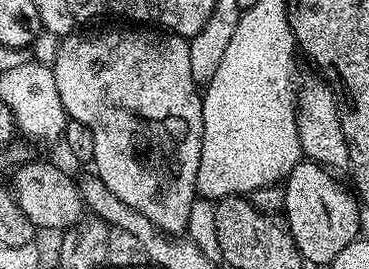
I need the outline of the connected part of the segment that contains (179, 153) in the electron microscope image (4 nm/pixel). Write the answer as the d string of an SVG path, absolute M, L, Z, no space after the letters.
M124 26L128 28L108 28L105 32L84 32L88 30L77 30L61 39L60 44L56 48L56 61L51 61L50 67L54 74L54 82L58 84L58 98L62 98L62 106L65 112L68 113L71 119L77 120L78 122L86 122L86 126L90 126L90 134L94 134L94 154L92 155L91 163L96 164L94 168L95 175L102 178L102 182L106 182L106 186L110 186L110 190L114 190L114 194L120 196L122 202L126 202L128 208L138 210L142 214L146 214L146 218L150 218L150 222L154 222L154 226L158 226L163 232L169 234L180 234L187 229L188 223L190 222L190 206L198 199L198 193L196 191L196 179L198 178L198 162L202 158L202 106L204 105L202 99L201 89L196 89L196 76L192 73L192 48L187 39L182 36L174 36L171 34L165 34L160 30L148 30L152 32L143 32L143 27L140 26Z

